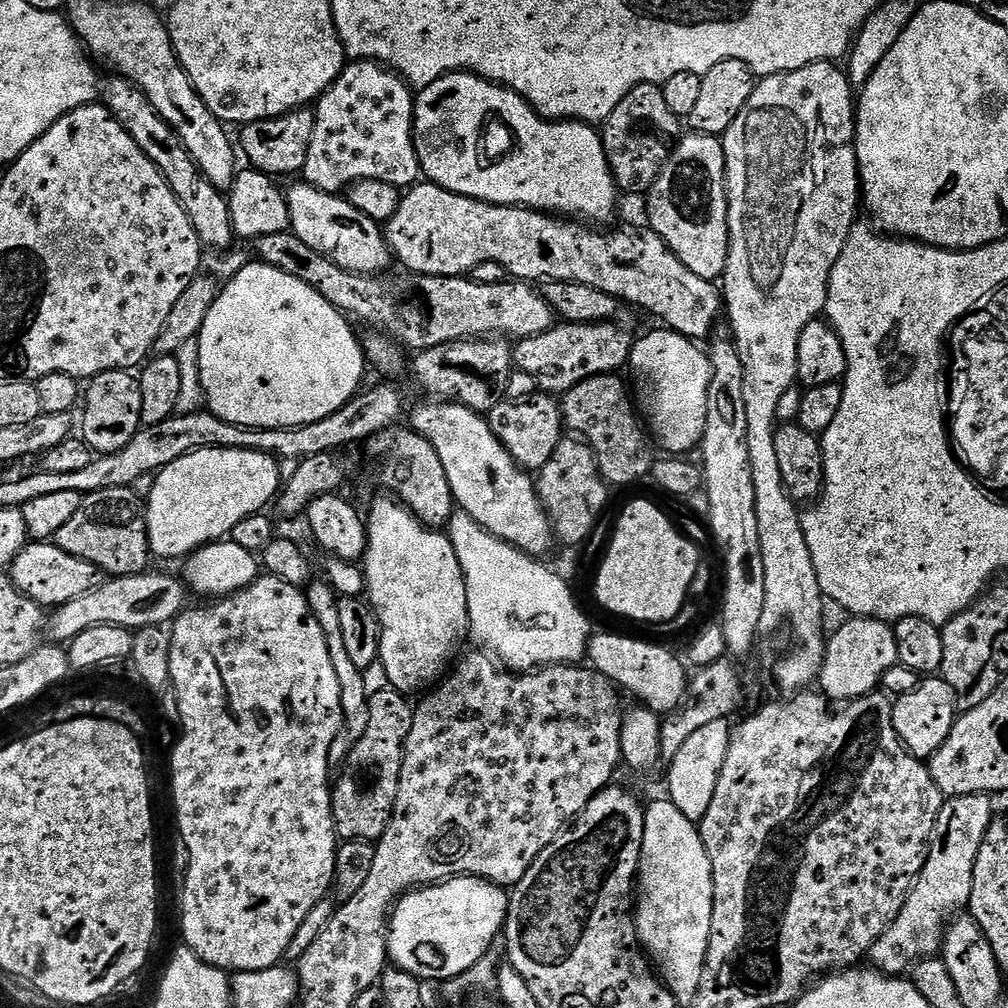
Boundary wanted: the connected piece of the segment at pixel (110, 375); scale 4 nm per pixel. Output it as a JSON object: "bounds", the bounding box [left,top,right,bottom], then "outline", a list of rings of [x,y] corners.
{"bounds":[78,370,142,454],"outline":[[[110,370],[92,377],[87,381],[86,387],[82,392],[82,409],[80,420],[78,416],[79,435],[91,446],[93,453],[103,454],[106,452],[117,452],[122,450],[134,438],[134,434],[140,431],[142,425],[142,390],[140,381],[131,371],[128,370]]]}

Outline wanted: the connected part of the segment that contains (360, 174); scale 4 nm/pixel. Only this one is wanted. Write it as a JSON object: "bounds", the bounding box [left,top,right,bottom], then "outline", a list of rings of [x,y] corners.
{"bounds":[303,60,421,194],"outline":[[[375,60],[345,63],[340,77],[316,101],[314,111],[314,138],[310,138],[310,154],[306,154],[303,183],[340,194],[359,180],[381,180],[407,190],[421,179],[412,137],[414,92],[400,73]]]}

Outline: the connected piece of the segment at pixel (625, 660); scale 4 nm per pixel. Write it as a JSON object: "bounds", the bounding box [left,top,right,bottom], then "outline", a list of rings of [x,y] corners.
{"bounds":[586,632,690,714],"outline":[[[600,632],[596,636],[595,633],[589,639],[586,660],[595,671],[611,680],[617,689],[625,693],[633,692],[643,707],[657,714],[675,712],[690,691],[690,676],[689,673],[684,673],[682,660],[680,665],[679,658],[660,644],[647,644],[632,636],[611,636],[608,632]]]}

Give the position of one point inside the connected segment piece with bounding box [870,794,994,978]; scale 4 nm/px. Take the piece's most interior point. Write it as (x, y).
(941, 892)

